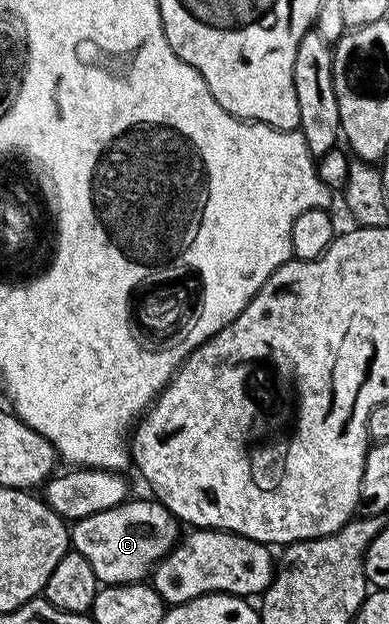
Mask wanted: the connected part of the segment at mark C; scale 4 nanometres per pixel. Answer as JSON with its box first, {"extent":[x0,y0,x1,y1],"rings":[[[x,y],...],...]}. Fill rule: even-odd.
{"extent":[70,498,180,585],"rings":[[[128,498],[124,504],[101,510],[101,514],[89,514],[89,518],[81,518],[70,525],[70,547],[93,566],[93,574],[97,574],[100,585],[140,583],[180,539],[180,521],[158,500],[146,499]]]}

